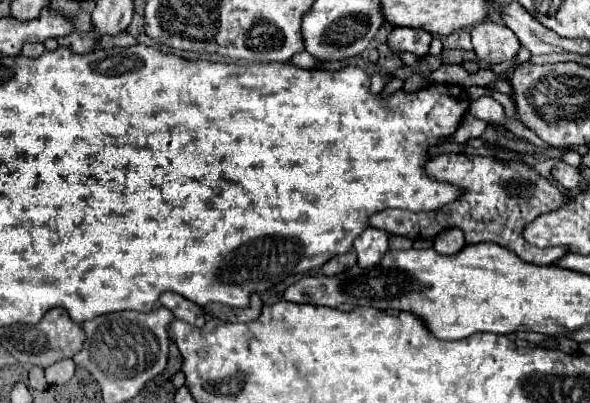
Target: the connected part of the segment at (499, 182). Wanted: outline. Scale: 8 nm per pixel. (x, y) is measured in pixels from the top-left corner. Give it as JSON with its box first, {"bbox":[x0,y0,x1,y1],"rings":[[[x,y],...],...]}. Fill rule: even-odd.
{"bbox":[369,153,569,265],"rings":[[[441,153],[427,159],[425,173],[427,177],[447,181],[459,187],[463,195],[457,201],[451,201],[451,205],[443,205],[441,209],[427,213],[377,211],[375,215],[371,215],[369,225],[387,231],[389,235],[403,235],[409,239],[433,239],[441,229],[461,227],[465,231],[467,243],[491,241],[509,251],[515,251],[519,259],[533,265],[551,265],[567,253],[563,247],[531,247],[523,239],[525,223],[531,223],[541,213],[559,209],[569,199],[547,177],[541,177],[529,165],[517,161],[501,161],[495,157],[467,157],[463,153]]]}

